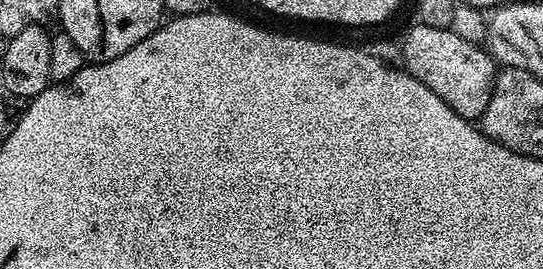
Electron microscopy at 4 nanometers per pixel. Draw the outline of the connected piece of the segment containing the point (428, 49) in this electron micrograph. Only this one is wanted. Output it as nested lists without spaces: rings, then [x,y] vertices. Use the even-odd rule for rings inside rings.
[[[415,26],[405,36],[406,40],[401,41],[405,71],[424,86],[428,86],[428,90],[432,90],[436,98],[443,100],[465,120],[481,121],[492,98],[496,75],[496,61],[489,51],[485,47],[465,41],[448,28]]]

